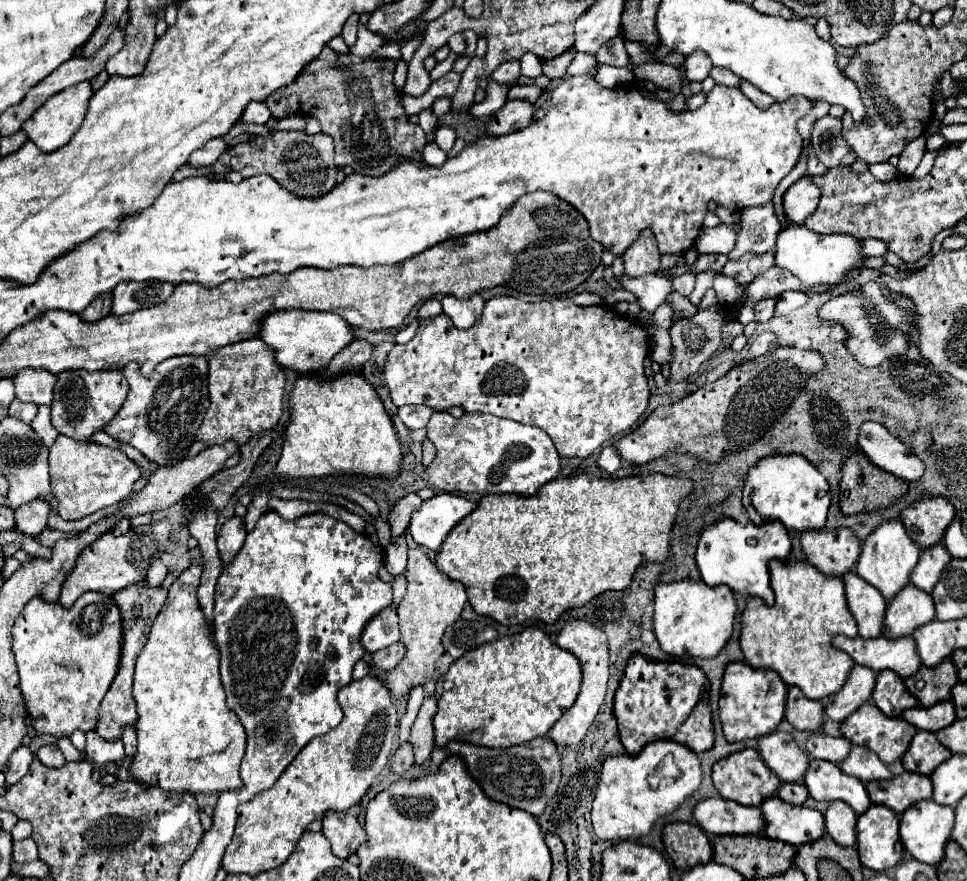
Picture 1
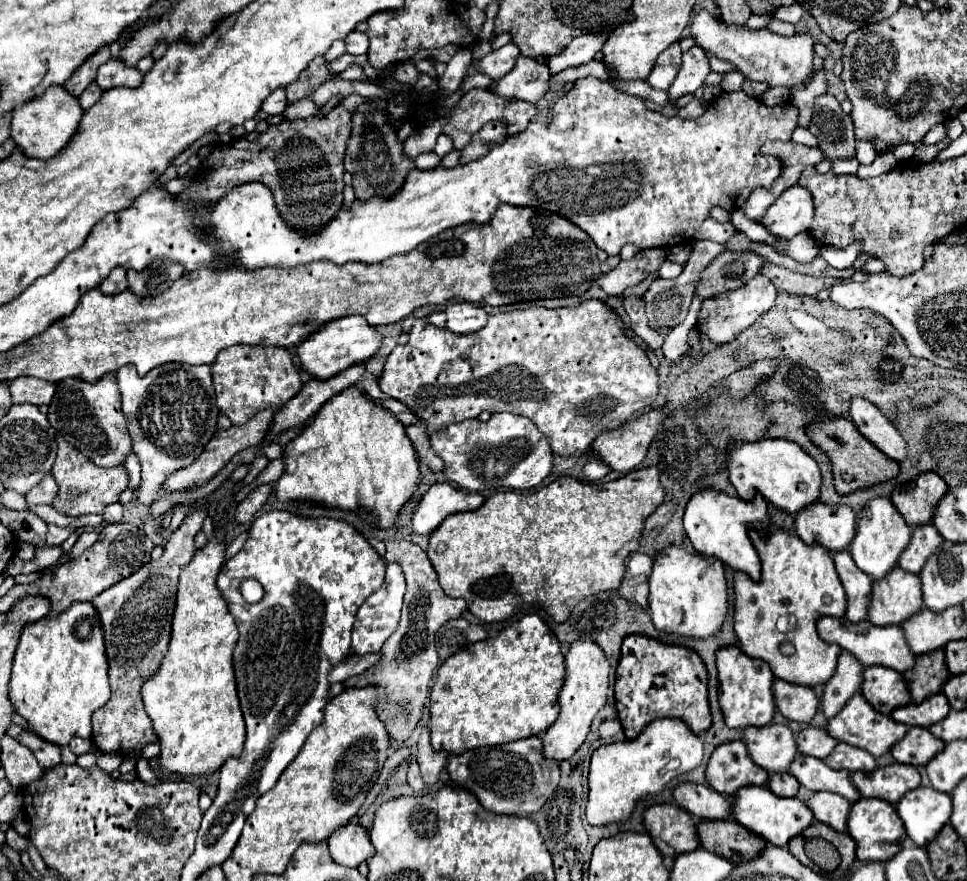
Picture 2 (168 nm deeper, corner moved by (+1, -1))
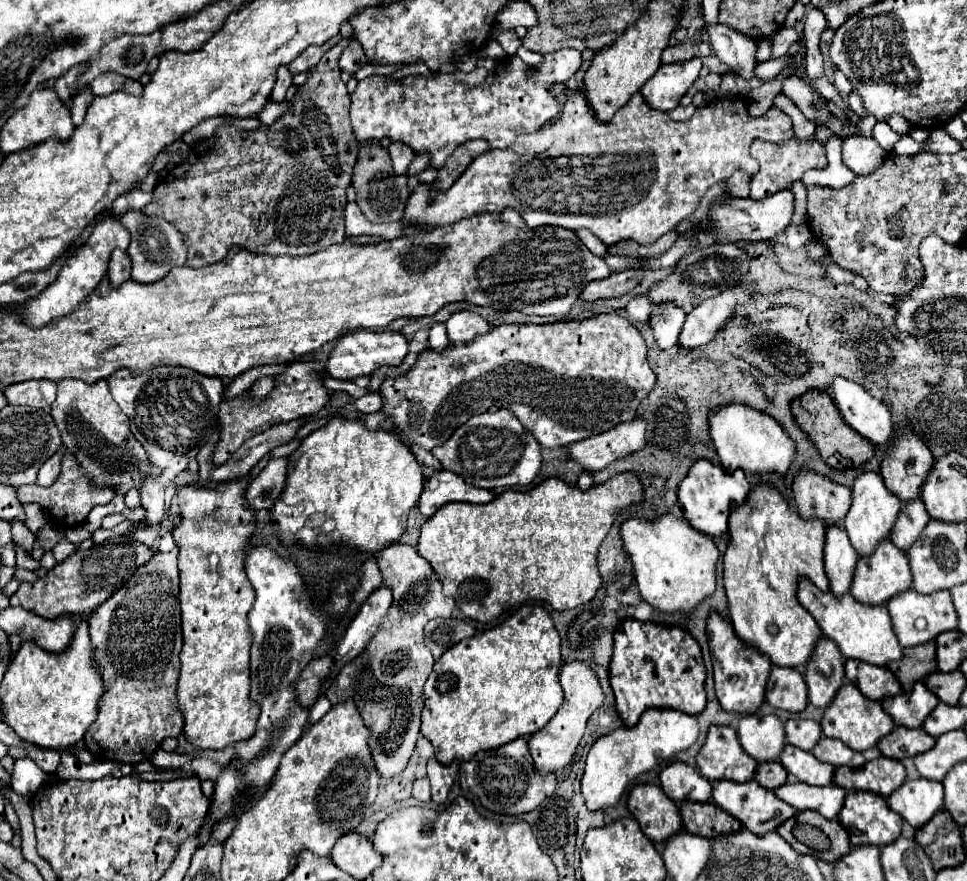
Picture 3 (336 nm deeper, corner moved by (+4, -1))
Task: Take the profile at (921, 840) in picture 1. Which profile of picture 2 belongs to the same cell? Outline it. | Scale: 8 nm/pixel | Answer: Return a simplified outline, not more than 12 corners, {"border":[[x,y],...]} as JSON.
{"border":[[909,791],[897,805],[907,835],[925,847],[951,817],[951,795]]}

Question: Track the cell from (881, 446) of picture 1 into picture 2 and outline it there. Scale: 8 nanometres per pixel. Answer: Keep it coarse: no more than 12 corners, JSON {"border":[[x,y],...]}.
{"border":[[853,397],[851,421],[895,461],[907,445],[895,425],[867,399]]}

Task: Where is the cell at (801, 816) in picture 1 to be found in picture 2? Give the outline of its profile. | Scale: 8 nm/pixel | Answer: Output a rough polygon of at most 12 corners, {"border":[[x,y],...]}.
{"border":[[739,789],[731,815],[767,843],[787,845],[813,823],[803,801]]}

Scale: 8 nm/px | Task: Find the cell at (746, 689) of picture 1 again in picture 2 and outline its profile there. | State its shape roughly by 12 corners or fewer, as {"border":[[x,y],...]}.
{"border":[[737,645],[717,649],[719,705],[729,727],[775,713],[773,673]]}

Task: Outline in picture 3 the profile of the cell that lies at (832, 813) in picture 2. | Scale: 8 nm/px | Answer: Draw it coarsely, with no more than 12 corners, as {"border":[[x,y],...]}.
{"border":[[782,785],[774,791],[796,811],[836,819],[846,791],[838,785]]}

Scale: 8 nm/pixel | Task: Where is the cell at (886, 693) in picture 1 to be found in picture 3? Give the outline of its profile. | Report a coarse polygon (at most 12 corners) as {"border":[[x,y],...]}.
{"border":[[846,661],[846,677],[870,701],[902,691],[890,669]]}

